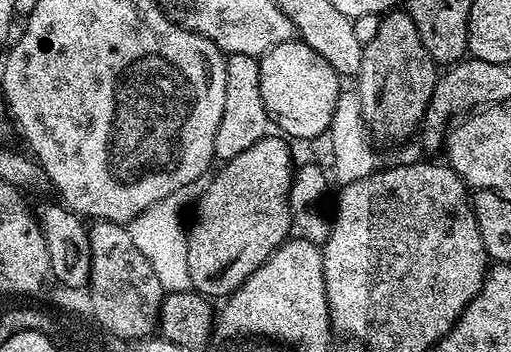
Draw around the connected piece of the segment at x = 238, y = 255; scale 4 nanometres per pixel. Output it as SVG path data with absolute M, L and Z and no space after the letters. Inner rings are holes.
M266 136L263 140L259 140L259 144L251 144L251 148L247 148L247 152L239 152L239 156L228 159L224 163L225 166L217 175L214 173L209 178L209 187L207 192L203 192L203 196L197 199L195 209L191 214L191 225L189 231L189 247L187 248L187 272L191 272L191 284L193 290L198 294L205 295L210 300L221 300L226 296L234 294L247 279L251 276L251 272L255 272L255 268L262 266L266 260L272 256L275 251L280 248L284 242L290 237L291 223L289 220L289 189L293 183L293 172L295 169L295 161L293 162L293 154L289 151L290 143L284 137Z

